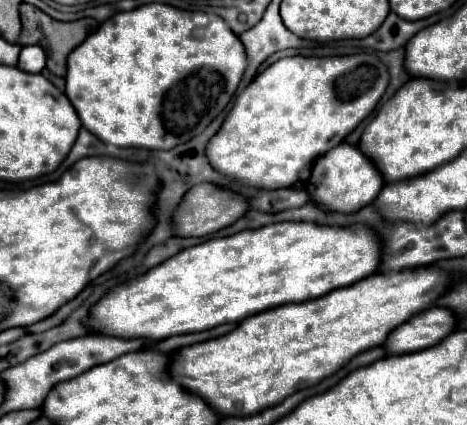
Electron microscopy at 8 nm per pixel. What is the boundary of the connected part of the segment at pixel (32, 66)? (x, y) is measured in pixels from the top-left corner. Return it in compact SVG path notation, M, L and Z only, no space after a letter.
M28 45L28 47L22 47L22 53L20 53L20 61L18 61L18 67L22 71L28 71L28 73L40 73L46 65L46 55L42 51L42 47L38 45Z

